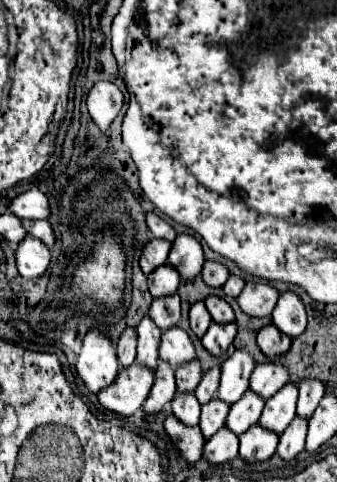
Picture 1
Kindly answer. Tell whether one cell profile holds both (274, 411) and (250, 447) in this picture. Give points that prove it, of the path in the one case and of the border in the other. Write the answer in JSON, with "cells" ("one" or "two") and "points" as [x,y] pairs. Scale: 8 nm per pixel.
{"cells":"two","points":[[258,423],[261,426],[264,426],[266,429],[274,430],[277,434],[280,435]]}

